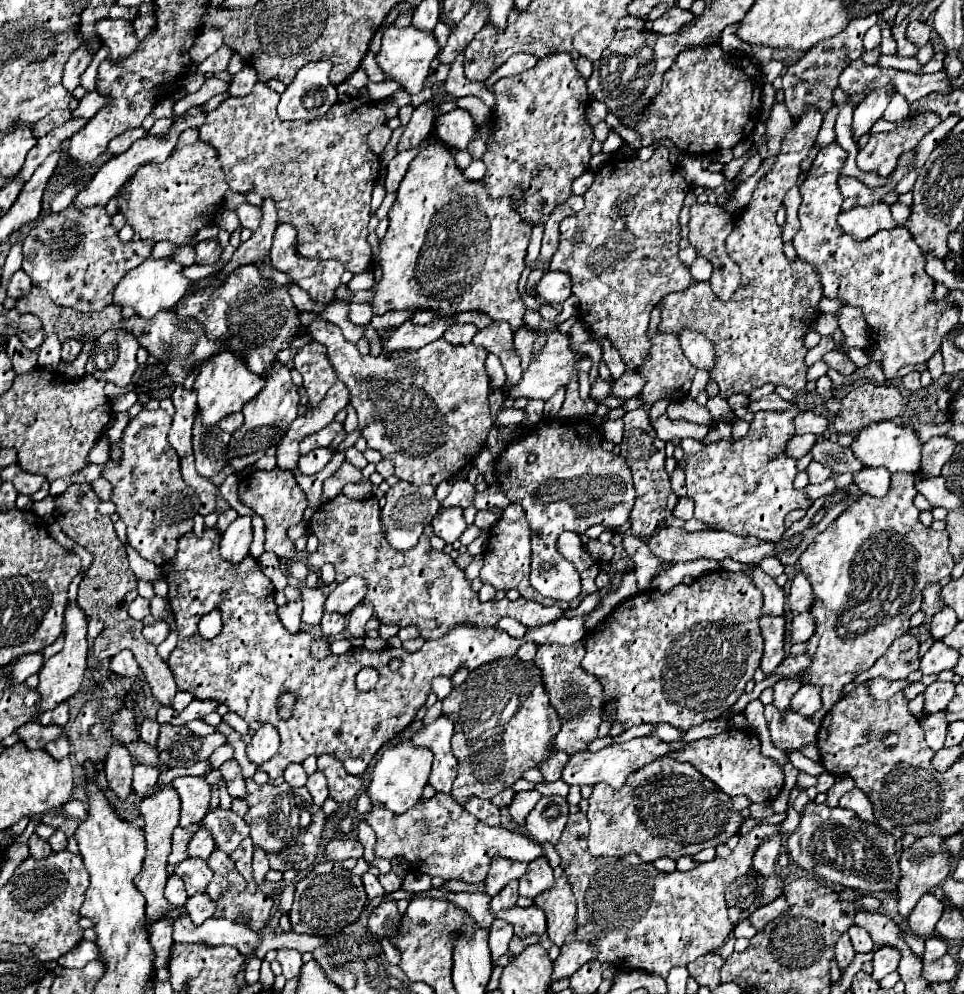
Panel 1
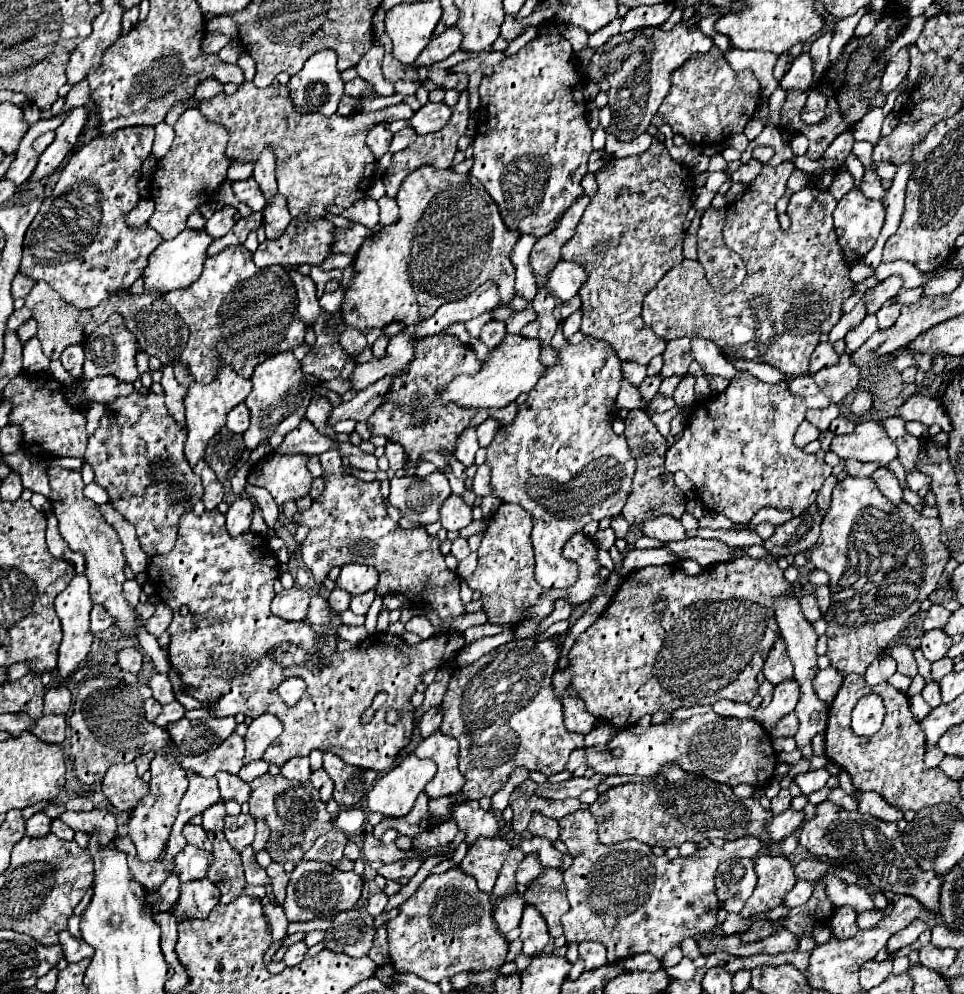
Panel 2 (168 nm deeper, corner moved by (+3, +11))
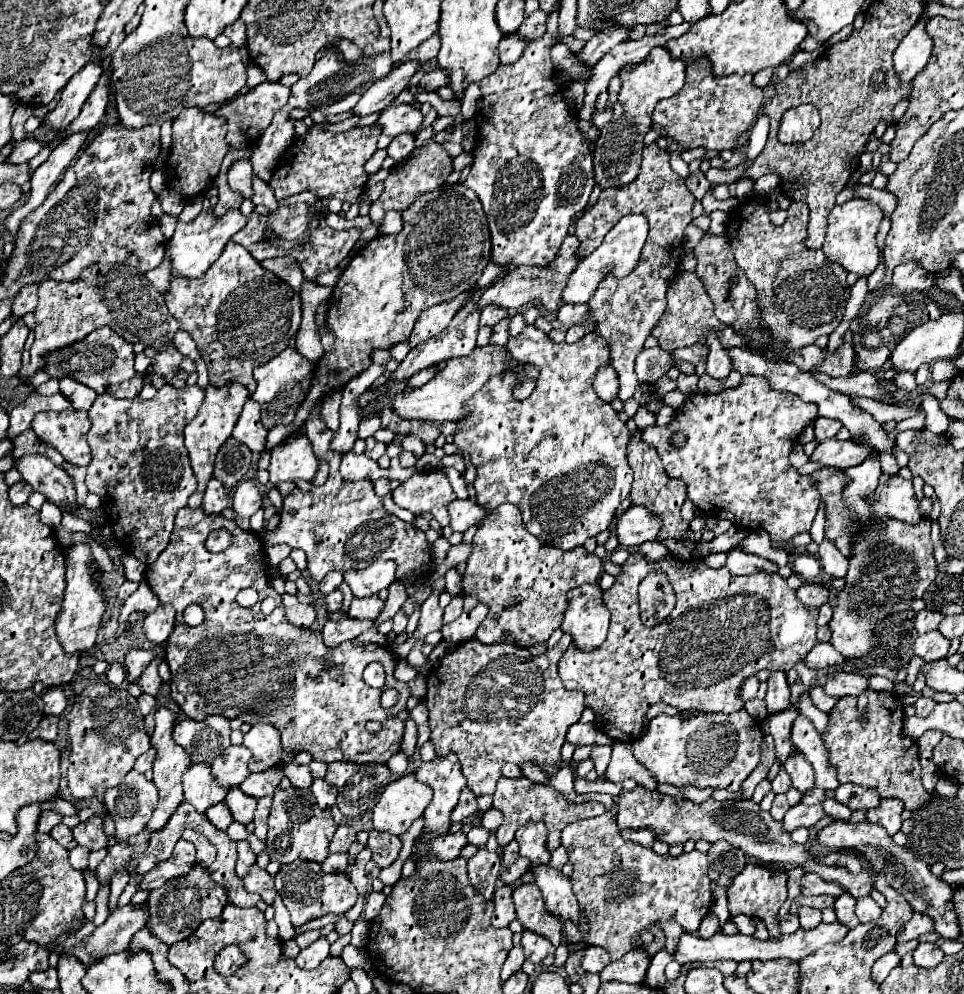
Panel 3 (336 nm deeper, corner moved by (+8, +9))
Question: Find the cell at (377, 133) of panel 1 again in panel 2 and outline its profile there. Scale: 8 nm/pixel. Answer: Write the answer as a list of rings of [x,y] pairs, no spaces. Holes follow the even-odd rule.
[[[377,126],[375,130],[371,130],[367,134],[367,146],[371,148],[373,156],[379,160],[387,150],[389,150],[389,144],[391,144],[391,132],[385,128],[385,126]]]

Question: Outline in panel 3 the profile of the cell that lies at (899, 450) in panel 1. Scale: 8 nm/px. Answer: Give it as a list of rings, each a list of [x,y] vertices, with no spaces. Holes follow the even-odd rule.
[[[824,440],[816,446],[814,454],[810,460],[820,462],[824,466],[834,466],[834,468],[850,468],[862,464],[866,458],[870,458],[876,450],[868,444],[858,444],[854,440]]]

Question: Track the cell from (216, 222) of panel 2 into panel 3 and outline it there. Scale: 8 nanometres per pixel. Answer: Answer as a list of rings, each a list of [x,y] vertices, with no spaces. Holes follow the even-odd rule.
[[[218,172],[218,176],[216,176],[216,186],[218,186],[218,204],[214,206],[214,216],[222,218],[228,210],[240,208],[240,204],[242,204],[244,198],[242,198],[238,192],[232,192],[232,190],[228,188],[226,172],[224,172],[224,174]]]

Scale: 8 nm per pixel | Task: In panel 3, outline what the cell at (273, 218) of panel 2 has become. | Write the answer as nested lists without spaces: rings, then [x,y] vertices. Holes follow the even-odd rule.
[[[254,176],[252,186],[254,186],[254,198],[252,198],[254,212],[264,214],[264,216],[272,216],[274,214],[274,208],[278,206],[278,200],[274,198],[274,192],[268,186],[268,182],[262,182],[260,178]]]

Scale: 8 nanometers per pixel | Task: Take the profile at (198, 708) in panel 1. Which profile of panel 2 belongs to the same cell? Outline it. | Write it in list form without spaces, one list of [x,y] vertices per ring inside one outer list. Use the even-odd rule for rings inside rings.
[[[173,700],[171,704],[165,704],[165,706],[163,706],[163,710],[161,710],[161,714],[157,716],[155,724],[157,724],[159,728],[165,728],[169,722],[181,720],[181,718],[183,718],[183,714],[185,714],[185,708],[183,708],[177,700]]]

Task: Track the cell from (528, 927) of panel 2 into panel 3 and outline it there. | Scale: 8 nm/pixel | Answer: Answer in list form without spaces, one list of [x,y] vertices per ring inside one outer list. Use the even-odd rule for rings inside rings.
[[[530,930],[522,932],[522,948],[524,948],[526,958],[534,964],[540,964],[548,954],[552,954],[556,950],[550,944],[550,940],[546,940],[544,936],[540,936],[536,932],[530,932]]]

